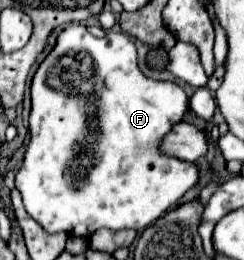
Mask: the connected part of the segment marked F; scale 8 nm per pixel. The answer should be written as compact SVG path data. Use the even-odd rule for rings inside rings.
M84 24L68 26L58 36L54 50L44 58L32 80L30 142L26 144L24 164L16 174L16 188L24 198L28 214L48 234L64 232L82 240L88 240L100 228L132 228L140 232L156 222L190 188L198 184L198 168L194 162L168 156L160 150L162 140L172 130L172 126L182 122L186 108L188 94L182 86L168 80L154 80L142 74L136 60L136 46L128 34L110 30L104 38L94 38ZM84 106L90 114L92 134L96 116L100 116L100 136L92 140L92 154L96 156L96 164L92 166L86 166L86 146L90 144L80 142L84 136L88 136L88 116L84 116Z

